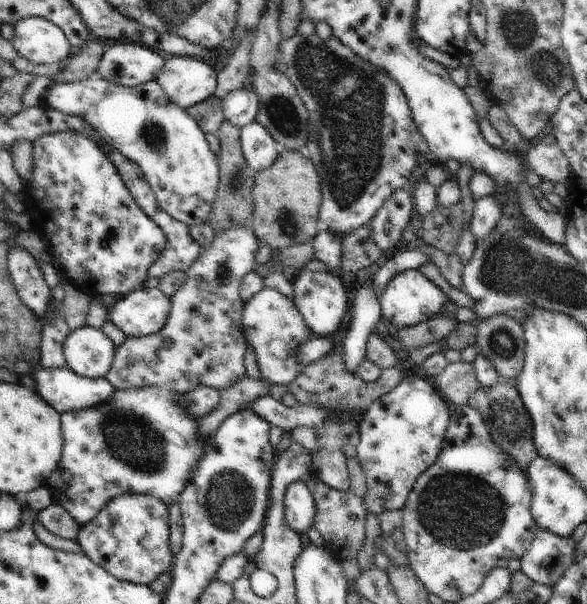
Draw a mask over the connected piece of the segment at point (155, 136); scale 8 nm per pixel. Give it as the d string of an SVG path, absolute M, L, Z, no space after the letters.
M104 78L70 83L62 81L54 82L44 93L43 104L67 114L82 116L106 143L118 149L124 157L135 161L166 213L187 226L206 223L219 186L217 155L208 146L205 133L196 121L186 110L174 105L166 97L156 80L133 88L111 84Z

